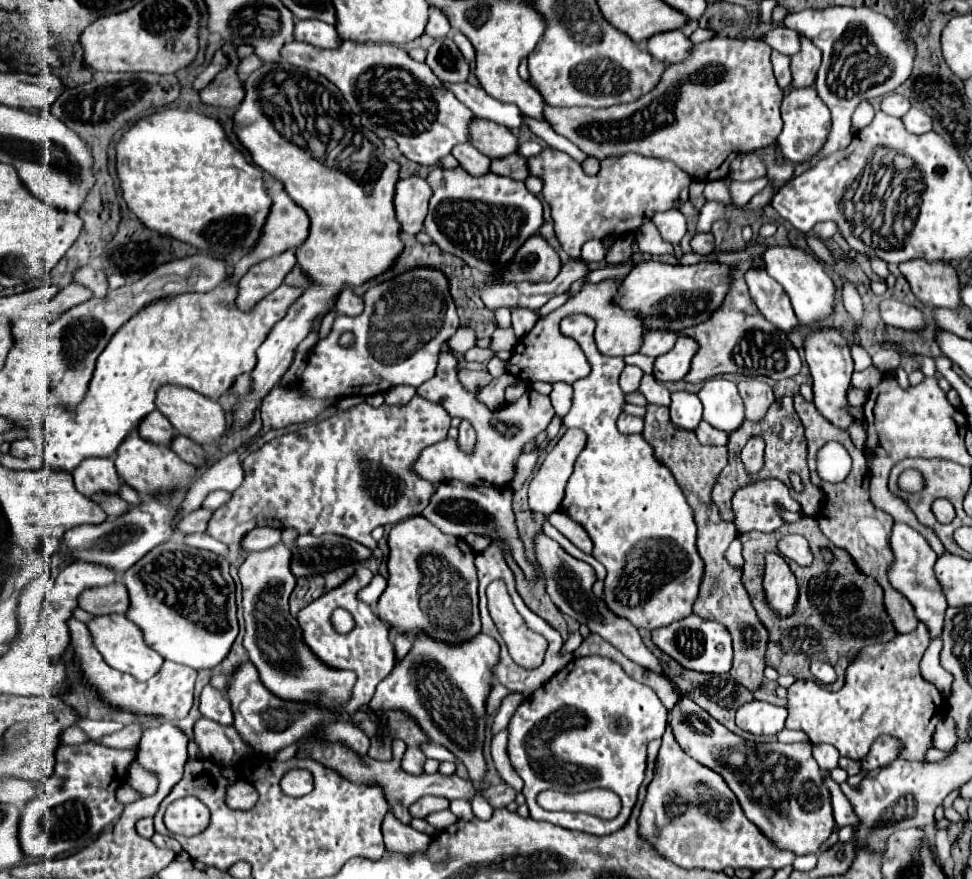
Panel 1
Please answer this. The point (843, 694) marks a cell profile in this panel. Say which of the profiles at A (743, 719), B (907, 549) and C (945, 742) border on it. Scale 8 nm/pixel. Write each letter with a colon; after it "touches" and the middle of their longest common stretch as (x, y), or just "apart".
A: touches (786, 716)
B: touches (925, 626)
C: touches (935, 729)

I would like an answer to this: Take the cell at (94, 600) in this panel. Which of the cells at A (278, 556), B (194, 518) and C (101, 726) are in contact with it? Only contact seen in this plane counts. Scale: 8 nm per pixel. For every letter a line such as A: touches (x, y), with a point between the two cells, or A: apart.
A: apart
B: apart
C: apart

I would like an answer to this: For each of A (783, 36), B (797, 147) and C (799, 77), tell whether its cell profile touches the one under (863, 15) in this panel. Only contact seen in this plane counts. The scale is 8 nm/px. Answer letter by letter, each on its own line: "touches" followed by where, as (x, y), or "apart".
A: touches (791, 28)
B: touches (831, 120)
C: touches (819, 49)

